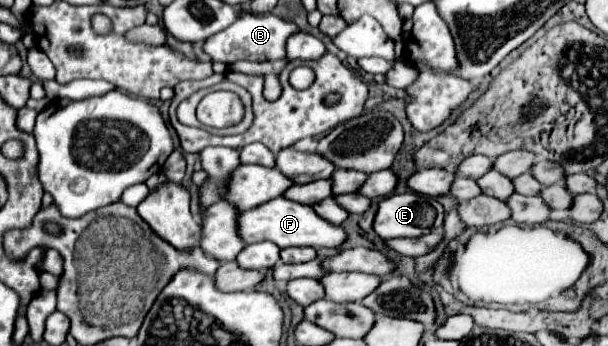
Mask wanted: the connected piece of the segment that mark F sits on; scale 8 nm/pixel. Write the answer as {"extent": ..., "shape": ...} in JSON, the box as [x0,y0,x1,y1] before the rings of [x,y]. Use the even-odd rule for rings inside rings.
{"extent":[238,196,346,248],"shape":[[[284,196],[274,198],[272,202],[260,204],[252,210],[238,214],[238,234],[244,240],[244,244],[254,242],[274,242],[278,248],[288,246],[312,246],[312,248],[336,248],[346,240],[346,232],[340,226],[332,226],[330,222],[322,220],[312,206],[298,204],[292,200],[286,200]]]}

